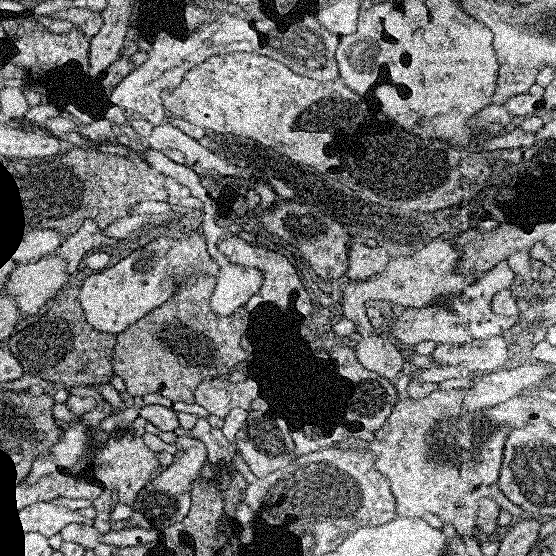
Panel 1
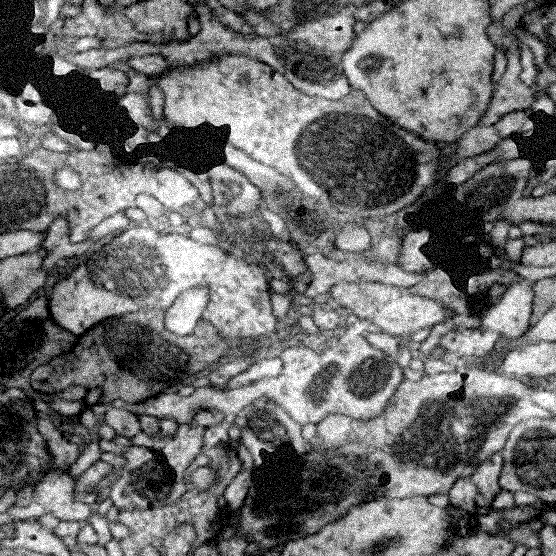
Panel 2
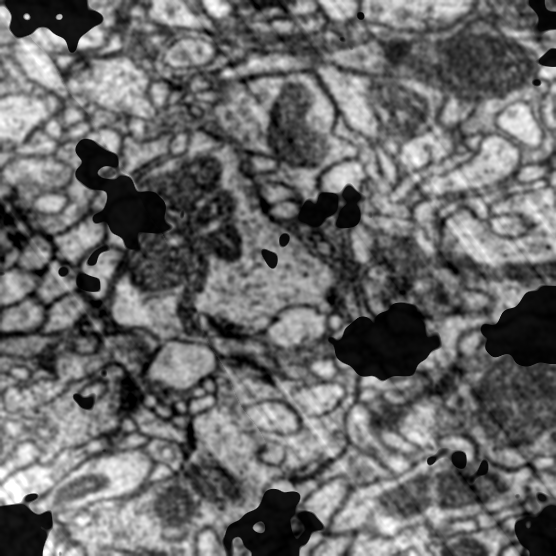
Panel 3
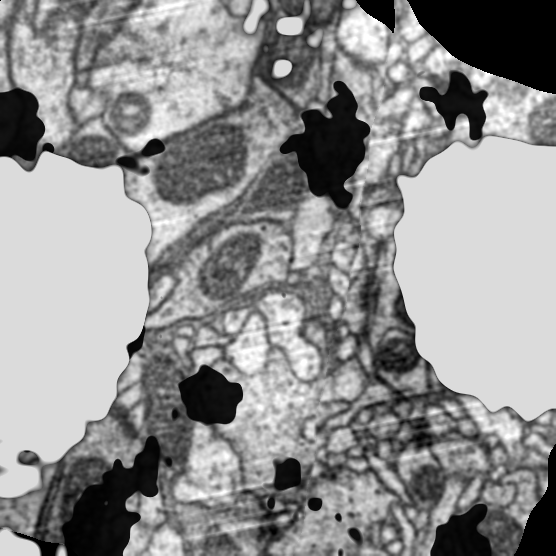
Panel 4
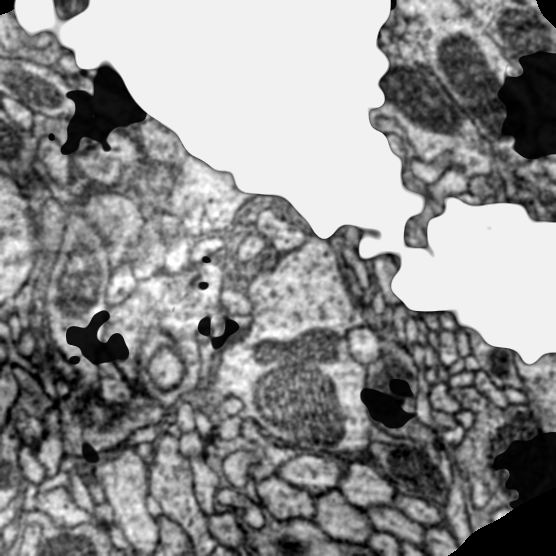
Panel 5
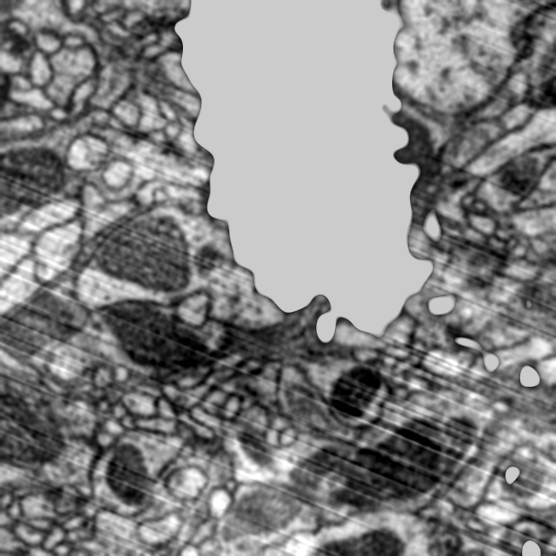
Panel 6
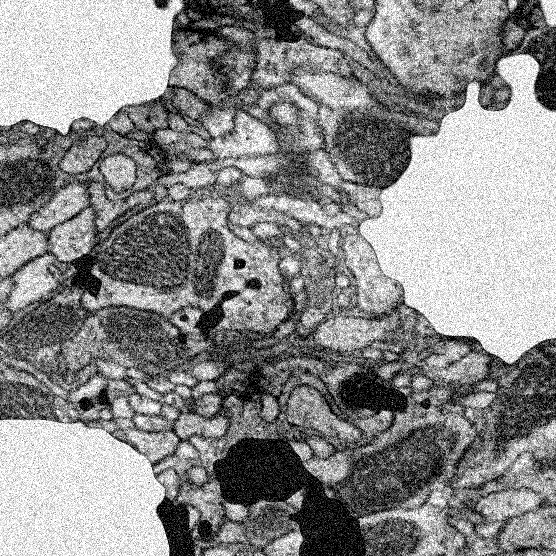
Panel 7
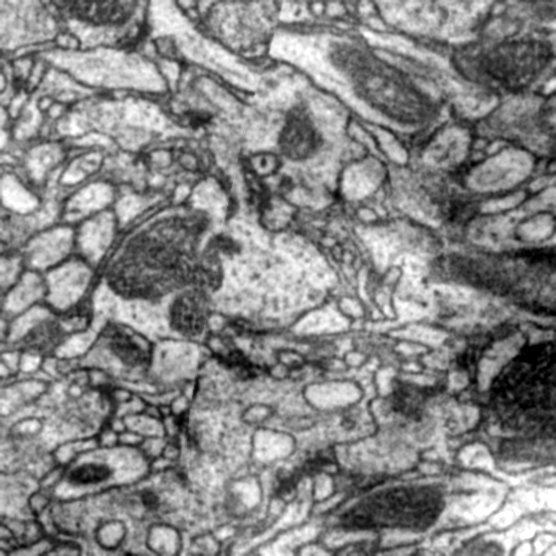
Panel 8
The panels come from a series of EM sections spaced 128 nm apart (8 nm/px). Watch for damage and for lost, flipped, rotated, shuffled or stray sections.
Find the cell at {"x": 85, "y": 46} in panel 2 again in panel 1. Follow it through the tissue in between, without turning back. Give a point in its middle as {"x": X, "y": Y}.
{"x": 50, "y": 25}

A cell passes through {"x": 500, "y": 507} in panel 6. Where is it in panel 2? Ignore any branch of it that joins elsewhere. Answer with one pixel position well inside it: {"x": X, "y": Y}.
{"x": 504, "y": 502}

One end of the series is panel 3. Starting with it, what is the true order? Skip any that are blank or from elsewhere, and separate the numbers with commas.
3, 8, 5, 7, 6, 2, 1, 4

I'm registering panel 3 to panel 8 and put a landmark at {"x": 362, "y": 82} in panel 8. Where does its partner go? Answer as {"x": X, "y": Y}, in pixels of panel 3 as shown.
{"x": 347, "y": 82}

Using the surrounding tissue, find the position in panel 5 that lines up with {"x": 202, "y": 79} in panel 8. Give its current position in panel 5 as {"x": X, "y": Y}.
{"x": 108, "y": 433}

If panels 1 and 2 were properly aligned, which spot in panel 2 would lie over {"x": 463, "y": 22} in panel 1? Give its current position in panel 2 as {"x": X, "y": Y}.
{"x": 467, "y": 38}

